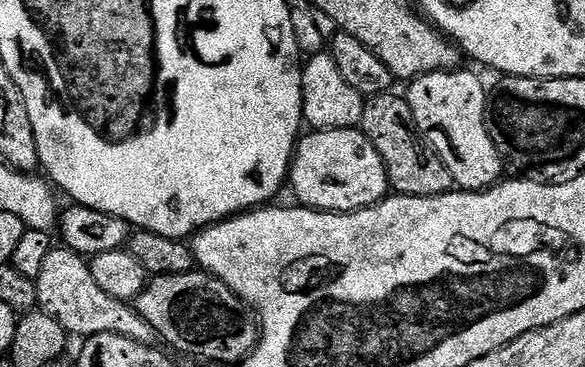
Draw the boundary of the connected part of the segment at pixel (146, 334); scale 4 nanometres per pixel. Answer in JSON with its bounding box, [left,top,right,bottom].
[36,245,156,344]

